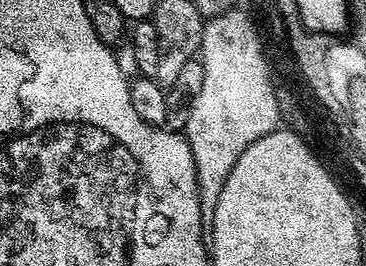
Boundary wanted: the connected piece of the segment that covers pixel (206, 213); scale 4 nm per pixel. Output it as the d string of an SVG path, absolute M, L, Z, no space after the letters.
M222 17L211 28L204 28L198 60L204 65L206 79L202 79L202 91L198 91L198 99L188 109L182 133L188 139L198 175L202 243L211 246L214 207L218 207L218 195L222 195L234 163L238 163L250 143L262 139L262 135L270 135L282 120L276 114L272 92L269 92L256 37L244 17Z

